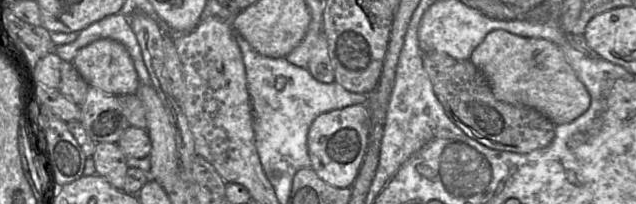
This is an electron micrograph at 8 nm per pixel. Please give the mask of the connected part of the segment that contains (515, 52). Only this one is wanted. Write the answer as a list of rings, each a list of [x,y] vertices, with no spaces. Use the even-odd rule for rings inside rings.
[[[496,29],[486,35],[469,60],[485,74],[498,100],[533,108],[555,125],[574,121],[590,106],[590,95],[585,85],[567,62],[562,50],[549,40]]]

